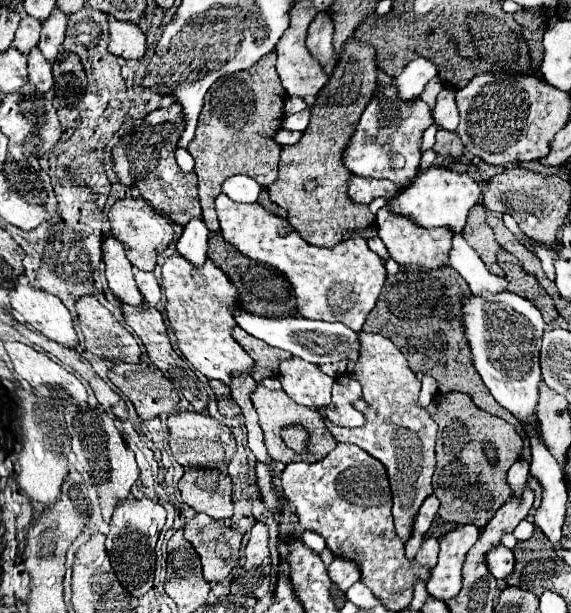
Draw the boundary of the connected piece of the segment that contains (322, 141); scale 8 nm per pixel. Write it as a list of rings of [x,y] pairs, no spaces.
[[[350,38],[344,52],[338,56],[338,62],[326,82],[326,86],[322,88],[322,92],[318,92],[316,96],[316,104],[312,106],[312,118],[310,118],[310,126],[306,128],[306,132],[302,134],[302,138],[294,144],[294,146],[284,146],[280,152],[280,162],[278,162],[278,178],[266,188],[270,194],[270,200],[284,208],[288,212],[286,220],[290,222],[290,226],[312,246],[322,246],[322,248],[332,248],[334,244],[342,242],[344,234],[350,230],[364,230],[368,226],[372,226],[374,216],[368,210],[366,204],[354,204],[348,196],[346,196],[346,180],[352,176],[350,172],[346,172],[346,168],[342,168],[342,148],[346,144],[346,140],[354,134],[354,128],[364,112],[364,108],[368,106],[368,102],[372,100],[372,94],[378,86],[376,82],[376,52],[370,44],[358,42],[356,38]]]

